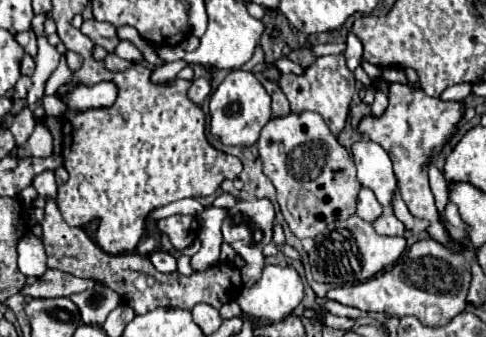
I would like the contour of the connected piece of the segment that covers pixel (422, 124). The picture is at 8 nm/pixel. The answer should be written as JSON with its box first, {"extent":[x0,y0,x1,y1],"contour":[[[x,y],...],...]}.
{"extent":[359,83,463,249],"contour":[[[391,83],[387,111],[379,119],[367,117],[359,125],[361,133],[369,135],[369,139],[379,143],[389,153],[395,175],[399,179],[397,183],[399,183],[403,201],[407,203],[411,215],[417,219],[427,219],[431,223],[427,229],[429,235],[435,241],[449,245],[451,249],[455,249],[451,235],[439,219],[433,193],[429,189],[429,179],[425,173],[427,173],[427,165],[433,159],[433,155],[439,153],[443,145],[449,141],[449,137],[455,133],[455,127],[461,121],[461,117],[463,117],[463,107],[459,103],[449,103],[449,101],[441,101],[435,97],[427,97],[423,89],[413,89],[413,85]]]}

